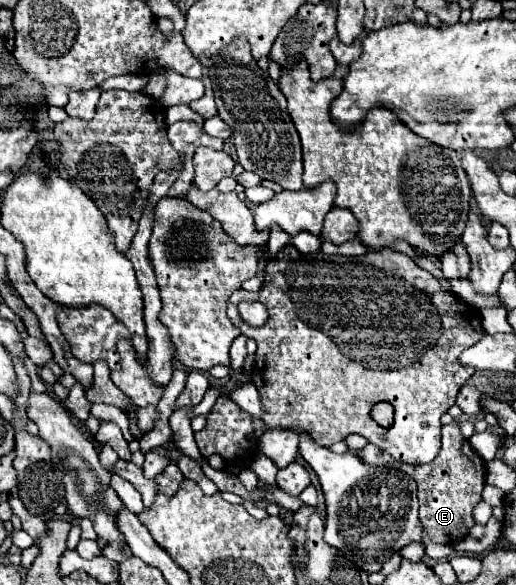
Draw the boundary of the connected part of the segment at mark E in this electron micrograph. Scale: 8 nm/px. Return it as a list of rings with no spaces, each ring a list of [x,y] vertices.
[[[457,421],[443,425],[443,445],[439,455],[431,463],[425,463],[425,465],[399,463],[385,451],[377,449],[373,443],[367,443],[361,451],[357,451],[357,455],[369,465],[397,467],[403,473],[407,473],[411,479],[415,479],[419,489],[417,493],[419,519],[431,541],[443,543],[443,545],[455,545],[469,535],[469,529],[475,525],[471,511],[473,511],[473,505],[481,499],[481,491],[485,485],[485,461],[471,449]]]

